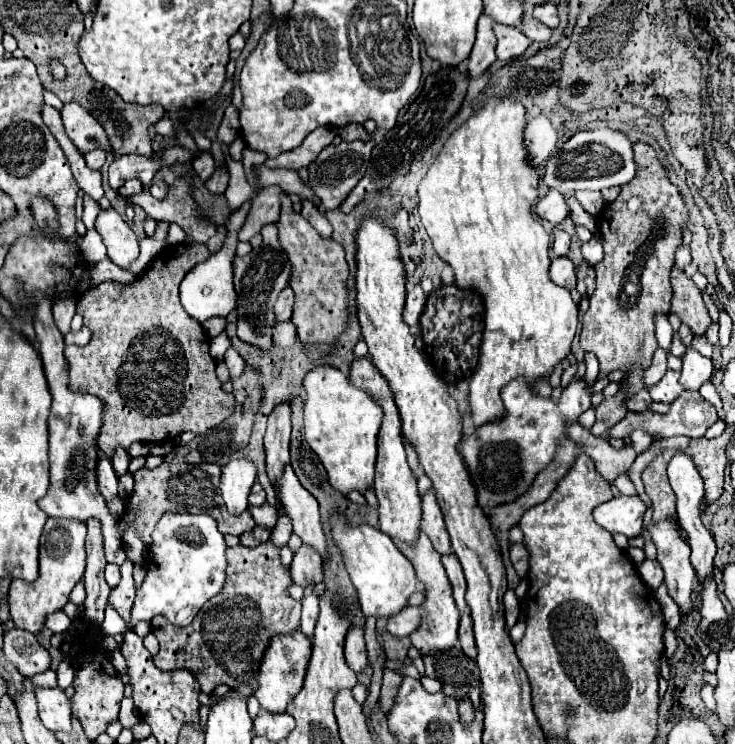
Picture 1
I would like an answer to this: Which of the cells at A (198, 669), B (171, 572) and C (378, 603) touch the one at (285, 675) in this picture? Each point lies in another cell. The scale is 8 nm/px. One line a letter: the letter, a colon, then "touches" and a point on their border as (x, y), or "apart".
A: touches (265, 652)
B: apart
C: apart

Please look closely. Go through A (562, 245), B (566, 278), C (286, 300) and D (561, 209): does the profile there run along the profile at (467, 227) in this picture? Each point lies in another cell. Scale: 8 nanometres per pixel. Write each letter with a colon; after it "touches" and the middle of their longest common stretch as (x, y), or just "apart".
A: touches (550, 247)
B: touches (554, 281)
C: apart
D: touches (534, 210)

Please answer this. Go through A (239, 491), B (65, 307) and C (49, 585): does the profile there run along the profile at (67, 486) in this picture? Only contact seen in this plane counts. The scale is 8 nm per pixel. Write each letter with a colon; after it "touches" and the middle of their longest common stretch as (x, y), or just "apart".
A: apart
B: touches (54, 321)
C: touches (68, 518)

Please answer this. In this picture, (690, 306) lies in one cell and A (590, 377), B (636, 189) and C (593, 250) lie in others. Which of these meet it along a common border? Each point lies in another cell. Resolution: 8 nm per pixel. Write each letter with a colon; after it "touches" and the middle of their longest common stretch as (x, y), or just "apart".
A: apart
B: touches (672, 288)
C: apart

